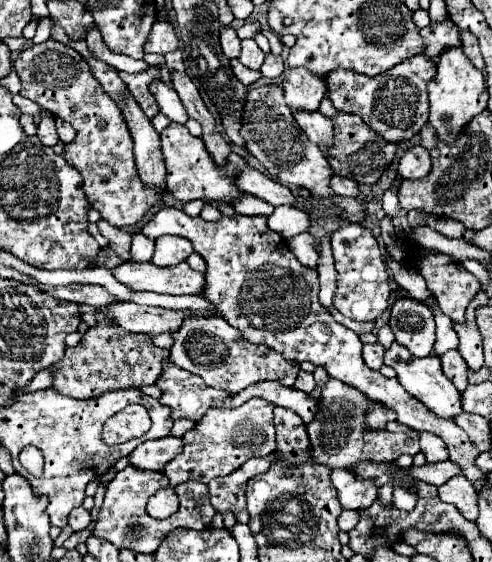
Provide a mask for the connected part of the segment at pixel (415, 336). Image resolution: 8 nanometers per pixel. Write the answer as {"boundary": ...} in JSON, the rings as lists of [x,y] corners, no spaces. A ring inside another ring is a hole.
{"boundary":[[[401,298],[391,308],[389,324],[395,340],[411,354],[419,358],[431,354],[435,344],[435,320],[431,308],[417,300]]]}

